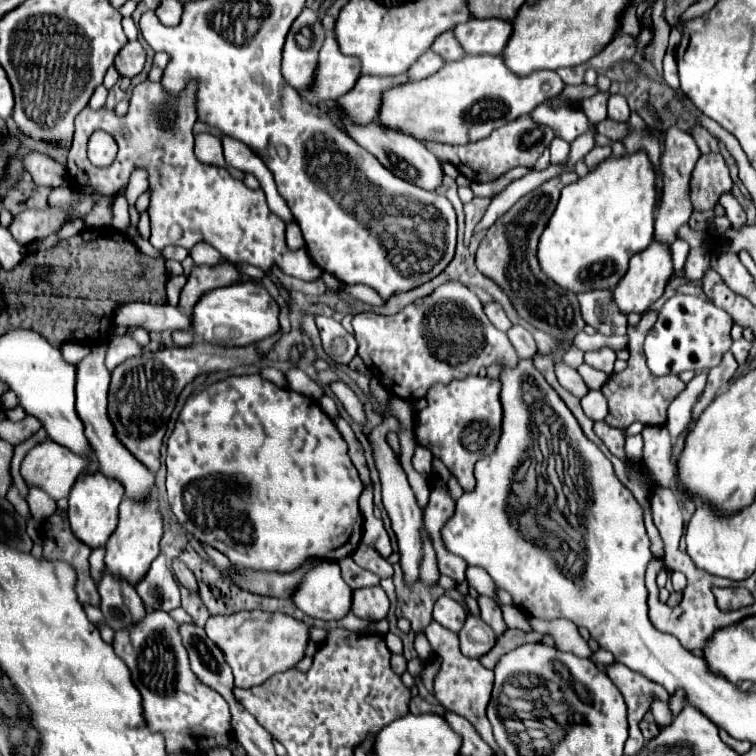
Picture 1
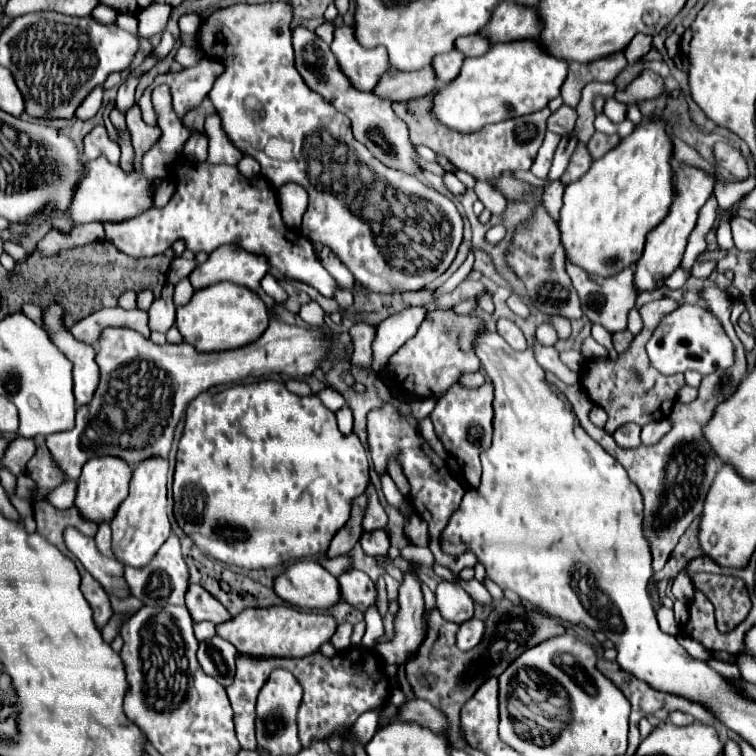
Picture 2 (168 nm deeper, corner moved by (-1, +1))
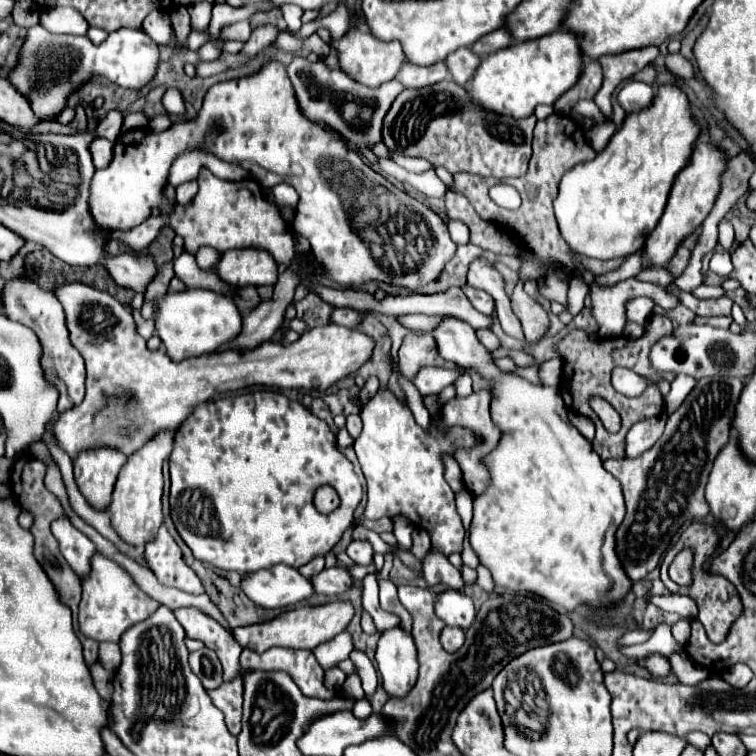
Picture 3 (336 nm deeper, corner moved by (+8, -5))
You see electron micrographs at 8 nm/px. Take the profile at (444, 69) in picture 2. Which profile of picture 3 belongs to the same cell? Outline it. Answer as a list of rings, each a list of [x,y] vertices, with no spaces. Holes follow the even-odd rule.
[[[461,47],[447,57],[447,67],[449,67],[451,79],[459,85],[471,83],[479,63],[481,63],[481,59],[469,47]]]

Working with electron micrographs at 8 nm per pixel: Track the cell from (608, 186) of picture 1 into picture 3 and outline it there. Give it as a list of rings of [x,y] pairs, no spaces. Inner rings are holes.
[[[659,85],[653,103],[641,111],[629,113],[607,147],[597,153],[595,159],[581,163],[563,175],[559,195],[555,199],[555,217],[559,221],[559,231],[571,249],[595,259],[629,257],[641,249],[645,237],[655,229],[665,211],[675,177],[691,163],[693,145],[699,133],[701,125],[691,111],[687,95],[675,85]]]

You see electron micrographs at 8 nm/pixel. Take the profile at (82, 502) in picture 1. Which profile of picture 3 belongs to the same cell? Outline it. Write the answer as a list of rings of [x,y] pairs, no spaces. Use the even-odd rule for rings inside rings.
[[[107,447],[85,449],[73,459],[75,483],[91,507],[111,503],[111,491],[125,459],[119,449]]]

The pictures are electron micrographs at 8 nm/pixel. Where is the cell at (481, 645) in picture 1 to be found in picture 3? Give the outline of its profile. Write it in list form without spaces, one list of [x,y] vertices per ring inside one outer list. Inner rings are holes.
[[[445,627],[441,631],[441,645],[449,653],[457,651],[463,645],[463,641],[465,641],[465,631],[459,627]]]

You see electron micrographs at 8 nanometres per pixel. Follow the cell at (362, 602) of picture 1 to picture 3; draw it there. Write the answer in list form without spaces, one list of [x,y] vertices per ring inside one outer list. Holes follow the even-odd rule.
[[[345,567],[323,569],[321,573],[313,575],[309,581],[315,593],[325,593],[325,595],[341,595],[353,585],[353,579]]]

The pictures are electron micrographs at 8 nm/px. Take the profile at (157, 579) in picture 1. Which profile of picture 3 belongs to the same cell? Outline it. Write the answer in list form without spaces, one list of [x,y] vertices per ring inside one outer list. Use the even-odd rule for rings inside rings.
[[[161,525],[157,531],[157,537],[145,545],[145,559],[151,571],[157,575],[157,579],[163,585],[175,587],[193,595],[199,595],[205,591],[195,571],[189,565],[185,565],[183,553],[175,543],[175,539],[169,535],[165,525]]]

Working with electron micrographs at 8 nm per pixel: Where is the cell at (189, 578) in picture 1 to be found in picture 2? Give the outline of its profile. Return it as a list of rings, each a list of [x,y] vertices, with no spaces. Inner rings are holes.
[[[190,583],[188,593],[186,593],[186,607],[192,615],[192,619],[198,621],[210,621],[210,623],[224,623],[228,617],[228,611],[200,585]]]

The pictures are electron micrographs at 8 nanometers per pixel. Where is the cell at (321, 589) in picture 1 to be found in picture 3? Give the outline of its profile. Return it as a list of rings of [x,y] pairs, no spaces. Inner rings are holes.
[[[275,565],[271,569],[245,575],[241,579],[241,591],[263,609],[295,605],[313,595],[309,579],[287,565]]]

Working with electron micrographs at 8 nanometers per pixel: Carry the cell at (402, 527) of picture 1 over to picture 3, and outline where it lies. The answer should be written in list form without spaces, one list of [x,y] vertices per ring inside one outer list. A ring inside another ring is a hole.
[[[401,625],[381,633],[375,659],[387,695],[405,697],[411,691],[411,685],[417,681],[419,667],[411,633],[405,633]]]

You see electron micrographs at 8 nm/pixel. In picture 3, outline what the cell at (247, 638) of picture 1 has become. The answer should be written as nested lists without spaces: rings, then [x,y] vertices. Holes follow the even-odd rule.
[[[333,601],[317,607],[301,607],[301,609],[291,609],[287,613],[281,613],[273,621],[251,625],[251,627],[239,627],[233,629],[233,635],[241,647],[247,647],[251,651],[263,653],[271,647],[291,647],[291,649],[315,649],[317,645],[333,639],[353,619],[355,609],[351,601]]]

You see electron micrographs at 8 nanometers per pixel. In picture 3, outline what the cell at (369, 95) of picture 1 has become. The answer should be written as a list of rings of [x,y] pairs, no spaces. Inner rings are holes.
[[[405,63],[403,69],[397,75],[397,79],[405,87],[413,87],[413,89],[435,85],[435,83],[447,79],[447,77],[449,77],[449,71],[447,71],[445,63],[435,63],[435,65],[429,65],[429,67],[419,67],[419,65]]]

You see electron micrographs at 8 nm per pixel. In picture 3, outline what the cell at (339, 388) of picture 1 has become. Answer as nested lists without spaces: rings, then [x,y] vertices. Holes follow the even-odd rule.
[[[395,517],[393,519],[393,535],[397,537],[401,551],[409,551],[411,549],[411,545],[413,545],[411,531],[413,531],[413,525],[405,517]]]

